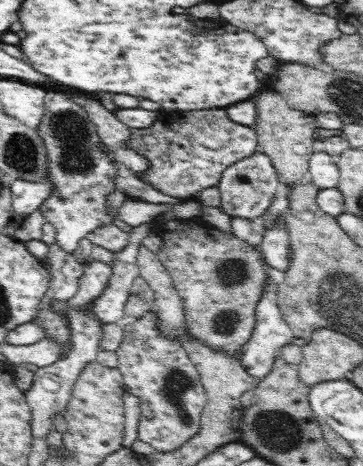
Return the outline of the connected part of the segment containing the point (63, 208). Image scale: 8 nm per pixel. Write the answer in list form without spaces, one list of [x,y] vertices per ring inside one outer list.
[[[48,91],[45,111],[40,125],[35,129],[43,140],[47,154],[47,183],[53,184],[53,192],[40,206],[46,222],[57,231],[56,244],[70,254],[77,249],[81,239],[103,227],[115,225],[109,212],[107,196],[118,191],[114,180],[120,173],[121,164],[106,149],[102,138],[87,111],[67,93]]]

